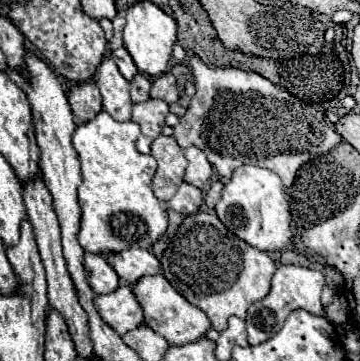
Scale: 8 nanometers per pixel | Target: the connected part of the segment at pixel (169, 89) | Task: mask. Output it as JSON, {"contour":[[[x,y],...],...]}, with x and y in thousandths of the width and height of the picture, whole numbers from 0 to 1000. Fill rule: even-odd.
{"contour":[[[453,202],[425,224],[425,247],[419,247],[419,269],[425,274],[453,274],[469,291],[486,285],[497,274],[497,252],[492,252],[492,230],[486,213],[475,202]]]}

